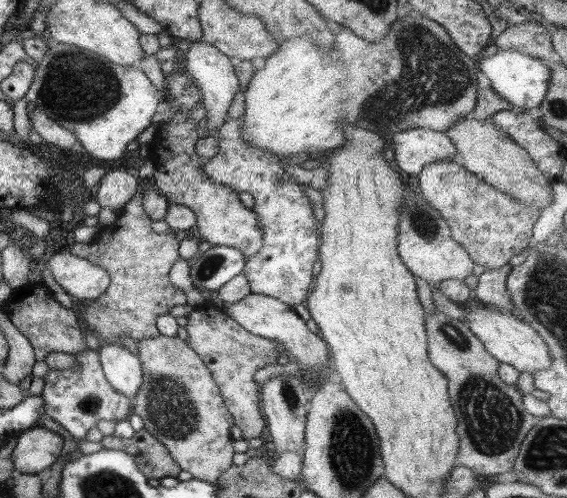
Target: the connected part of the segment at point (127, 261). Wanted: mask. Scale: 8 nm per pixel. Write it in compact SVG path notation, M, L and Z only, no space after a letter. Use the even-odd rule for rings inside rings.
M142 189L122 207L121 217L115 221L115 231L109 231L109 237L97 239L95 243L76 243L69 249L75 257L86 259L89 263L104 269L110 282L101 295L91 300L85 307L85 325L94 334L97 333L103 343L122 345L121 335L127 335L135 342L160 335L156 328L156 317L169 313L175 305L185 305L185 294L173 287L167 278L167 272L179 258L177 249L179 239L173 233L159 234L149 227L151 219L142 208Z

